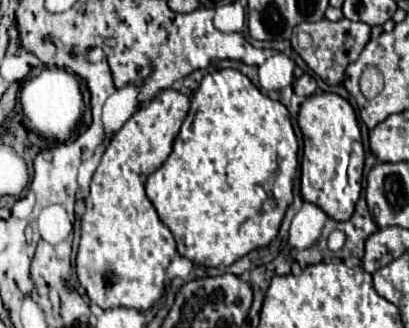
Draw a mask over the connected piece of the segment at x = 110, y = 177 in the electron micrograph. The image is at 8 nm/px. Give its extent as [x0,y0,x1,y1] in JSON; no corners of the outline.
[75,89,189,311]

